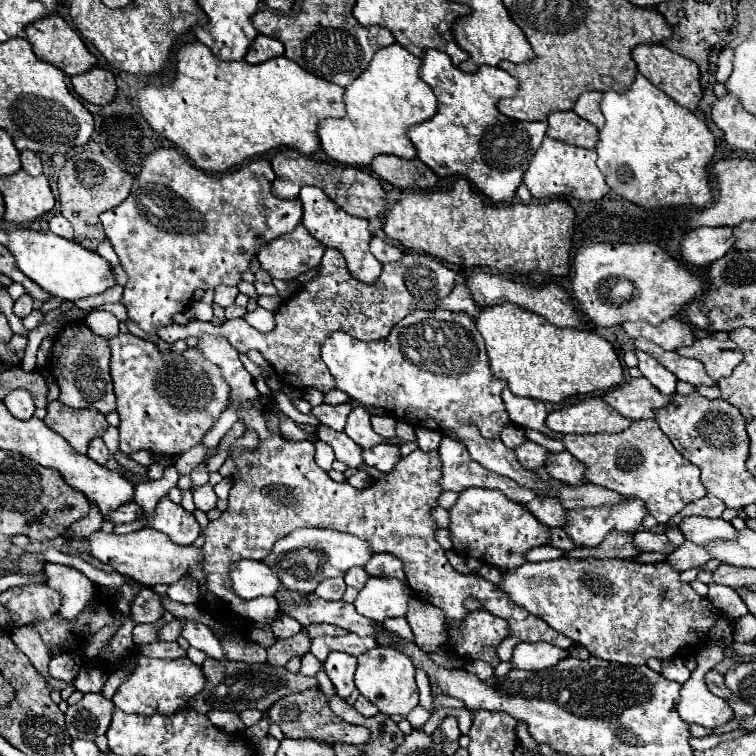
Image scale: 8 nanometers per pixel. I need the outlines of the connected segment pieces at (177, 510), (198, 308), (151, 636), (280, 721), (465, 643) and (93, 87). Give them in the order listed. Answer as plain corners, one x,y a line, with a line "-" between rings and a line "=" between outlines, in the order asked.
168,496
158,502
150,528
164,532
178,546
188,546
200,536
200,524
196,518
180,504
174,504
=
198,300
198,302
192,304
192,308
194,308
194,314
196,314
196,320
203,322
212,320
213,309
210,304
204,304
202,300
=
161,618
154,624
138,624
133,630
133,641
136,645
142,646
158,640
158,630
166,624
164,618
=
304,690
298,694
290,694
280,698
276,704
272,704
272,708
268,710
268,716
280,726
280,730
284,732
286,738
294,738
294,740
316,740
316,742
324,742
334,746
336,742
346,742
346,744
366,744
370,740
370,732
366,726
358,726
358,724
348,724
344,720
340,720
328,706
326,696
322,694
322,690
=
476,610
470,612
468,618
464,620
464,624
456,624
456,626
448,626
450,638
448,638
448,650
460,658
478,658
478,660
486,660
490,662
494,668
500,662
496,656
496,648
498,644
508,636
508,626
506,620
500,620
498,616
492,616
488,610
=
90,68
82,74
76,74
70,78
74,92
90,102
90,104
110,104
116,94
116,84
114,84
114,74
104,68

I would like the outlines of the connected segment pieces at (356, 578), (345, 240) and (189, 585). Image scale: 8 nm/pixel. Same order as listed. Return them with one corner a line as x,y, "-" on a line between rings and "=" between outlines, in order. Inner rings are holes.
350,568
344,574
344,580
346,580
346,586
352,586
352,588
360,590
364,586
364,582
368,580
368,574
364,572
364,568
=
304,186
300,190
300,200
304,204
304,216
302,216
302,224
306,226
306,230
320,240
324,246
332,246
336,250
342,252
342,256
346,256
346,266
350,270
350,274
354,274
358,280
372,284
374,280
378,280
380,276
380,268
382,264
372,256
372,252
368,250
370,238
372,234
368,232
368,220
362,220
358,216
352,216
348,212
344,212
340,206
336,206
320,188
316,186
=
184,576
178,582
168,586
168,598
184,604
196,604
200,598
198,590
198,580
194,576

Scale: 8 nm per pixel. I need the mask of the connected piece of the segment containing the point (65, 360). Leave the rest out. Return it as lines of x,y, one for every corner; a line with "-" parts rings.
72,322
62,328
52,346
50,370
60,386
60,402
72,408
96,408
102,414
116,410
116,396
108,372
108,340
94,334
84,322

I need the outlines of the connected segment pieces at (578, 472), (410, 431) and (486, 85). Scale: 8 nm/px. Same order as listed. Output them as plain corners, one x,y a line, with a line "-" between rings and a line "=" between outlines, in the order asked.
550,452
544,460
546,472
564,482
564,484
582,484
584,482
584,464
580,464
572,454
568,452
=
398,422
398,428
396,428
396,438
398,438
398,444
416,440
416,436
414,436
414,428
412,428
410,424
406,424
406,422
=
426,50
422,56
422,66
420,66
420,78
432,88
438,100
438,110
436,114
416,126
408,128
408,138
416,146
418,158
434,170
438,176
450,176
450,174
460,174
466,180
470,180
484,196
492,198
494,202
504,202
510,200
522,182
522,176
540,148
544,136
546,136
546,122
512,122
504,114
498,112
496,104
500,98
512,96
518,88
516,78
512,78
508,72
494,68
494,66
480,66
476,72
464,72
458,66
452,64
450,56
440,52
440,50

